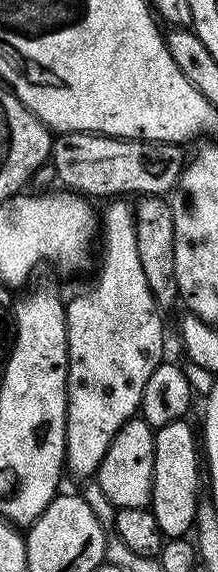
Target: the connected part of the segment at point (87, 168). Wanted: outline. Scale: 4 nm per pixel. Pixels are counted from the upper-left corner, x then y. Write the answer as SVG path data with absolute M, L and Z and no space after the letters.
M63 132L53 141L51 168L53 164L68 191L86 198L121 196L124 192L161 196L172 193L180 182L187 163L185 150L179 144L140 138L102 136L95 132Z

